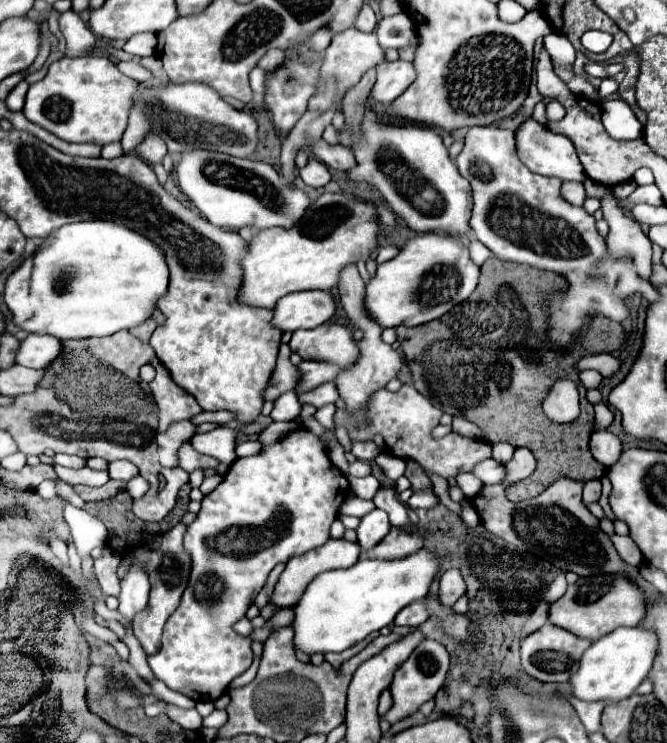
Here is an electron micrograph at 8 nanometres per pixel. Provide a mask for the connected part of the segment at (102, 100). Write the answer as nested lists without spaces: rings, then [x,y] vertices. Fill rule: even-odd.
[[[64,56],[50,64],[48,74],[30,86],[24,104],[24,116],[66,142],[96,142],[106,146],[120,142],[126,126],[132,96],[138,82],[124,76],[108,56]]]

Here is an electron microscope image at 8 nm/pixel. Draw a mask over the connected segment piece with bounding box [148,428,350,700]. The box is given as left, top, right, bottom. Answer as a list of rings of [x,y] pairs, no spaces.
[[[306,428],[292,430],[292,434],[284,436],[284,438],[278,440],[276,444],[262,446],[262,452],[256,454],[256,456],[238,458],[238,460],[228,468],[228,472],[226,472],[226,476],[224,476],[224,482],[222,482],[214,492],[210,492],[208,496],[204,496],[202,508],[200,508],[200,512],[198,512],[198,518],[188,526],[188,532],[186,532],[186,536],[184,536],[184,548],[186,548],[186,552],[190,552],[190,556],[192,556],[190,582],[188,582],[188,588],[186,588],[184,594],[182,594],[180,606],[178,606],[176,612],[168,618],[168,622],[166,622],[166,626],[164,626],[160,650],[158,650],[156,654],[148,656],[148,664],[150,664],[152,672],[154,672],[154,676],[160,678],[170,690],[182,692],[182,694],[186,694],[186,696],[190,696],[190,698],[194,698],[194,700],[218,700],[218,698],[226,692],[228,684],[230,684],[236,676],[240,676],[242,672],[246,672],[246,670],[250,668],[252,658],[254,658],[254,656],[252,656],[252,648],[250,648],[250,644],[252,644],[250,638],[236,634],[232,626],[234,626],[240,618],[246,616],[248,606],[254,602],[254,594],[258,594],[258,592],[262,590],[262,586],[266,584],[266,578],[268,578],[270,570],[272,570],[278,562],[288,562],[292,556],[302,556],[302,554],[306,554],[308,550],[322,546],[322,544],[330,538],[330,526],[332,526],[332,522],[338,518],[338,510],[340,510],[340,506],[344,504],[348,492],[350,492],[350,484],[348,484],[346,476],[344,476],[338,468],[334,470],[334,464],[332,464],[330,458],[326,456],[326,450],[324,450],[320,438],[314,436],[312,432],[308,432]]]

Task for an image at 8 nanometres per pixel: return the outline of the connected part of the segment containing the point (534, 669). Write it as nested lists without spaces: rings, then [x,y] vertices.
[[[544,624],[540,630],[522,640],[522,668],[540,682],[568,682],[568,678],[578,670],[580,658],[590,644],[590,640],[580,638],[570,630]]]

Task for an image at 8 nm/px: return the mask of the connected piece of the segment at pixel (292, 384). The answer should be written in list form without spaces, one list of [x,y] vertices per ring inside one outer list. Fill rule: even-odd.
[[[282,344],[280,346],[280,352],[278,352],[278,362],[276,362],[276,370],[272,374],[272,380],[266,388],[266,400],[276,400],[280,394],[284,392],[290,392],[290,390],[296,390],[298,386],[298,366],[294,366],[290,362],[290,348],[288,344]]]

